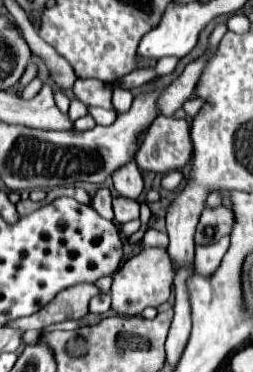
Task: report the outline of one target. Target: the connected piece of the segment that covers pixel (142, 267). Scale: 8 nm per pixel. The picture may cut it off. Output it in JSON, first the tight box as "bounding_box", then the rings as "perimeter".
{"bounding_box":[112,248,178,316],"perimeter":[[[144,248],[140,254],[128,258],[114,274],[112,280],[112,310],[116,314],[124,314],[124,316],[140,316],[144,308],[154,306],[158,308],[160,304],[164,304],[170,296],[172,290],[172,280],[178,272],[178,266],[172,262],[170,254],[166,248]]]}

